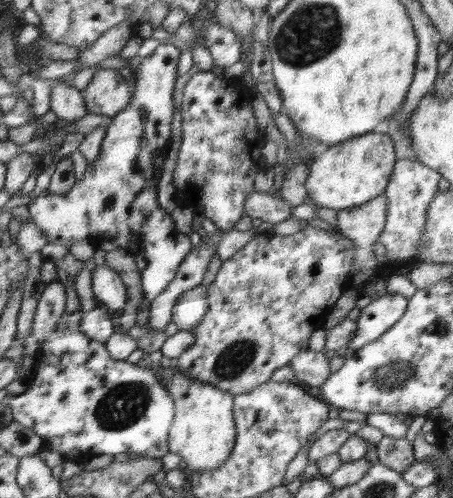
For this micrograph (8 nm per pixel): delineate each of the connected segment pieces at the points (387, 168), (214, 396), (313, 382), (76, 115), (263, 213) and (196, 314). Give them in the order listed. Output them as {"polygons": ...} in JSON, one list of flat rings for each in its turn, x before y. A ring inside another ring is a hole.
{"polygons":[[[385,130,374,134,363,134,360,138,351,138,346,142,340,142,336,146,327,147,325,151,312,160,312,164,309,166,309,176,305,182,305,186,309,191,307,200,317,204,317,206,333,208,337,211,360,207,365,202,382,196,386,184,389,184,388,178,390,178,390,174,393,174,395,169,394,162,396,162,394,144,386,136]],[[175,360,164,377,168,380,166,390,174,397,175,415,169,430,169,450,182,458,182,471,198,474,206,470,216,470,228,462,237,440,236,416,233,414,234,396,226,391,189,379,178,371]],[[303,350,290,362,294,378,290,381,307,385,313,391,318,391,331,375,329,359,321,351]],[[70,81,56,83,51,90,51,111,61,122,78,122,80,118,88,116,86,97,83,92,72,87]],[[253,190,246,202,246,216,261,218,265,222,278,224,291,217,293,206,284,199,273,197,272,194]],[[200,284,184,292,177,300,171,314,171,321,179,330,191,330,202,320,208,307,207,286]]]}

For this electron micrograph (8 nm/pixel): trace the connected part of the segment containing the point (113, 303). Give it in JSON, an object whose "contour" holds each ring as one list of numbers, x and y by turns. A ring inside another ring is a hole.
{"contour":[[106,264,97,266,91,276,91,287,95,298,115,319,120,316,117,312,127,306,127,300,129,300,122,281,121,275]]}

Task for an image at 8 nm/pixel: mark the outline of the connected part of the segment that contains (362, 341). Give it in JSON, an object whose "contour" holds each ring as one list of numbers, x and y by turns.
{"contour":[[401,294,381,295,360,311,355,321,357,329,347,348,357,351,361,346,379,339,392,328,407,309,408,299]]}

